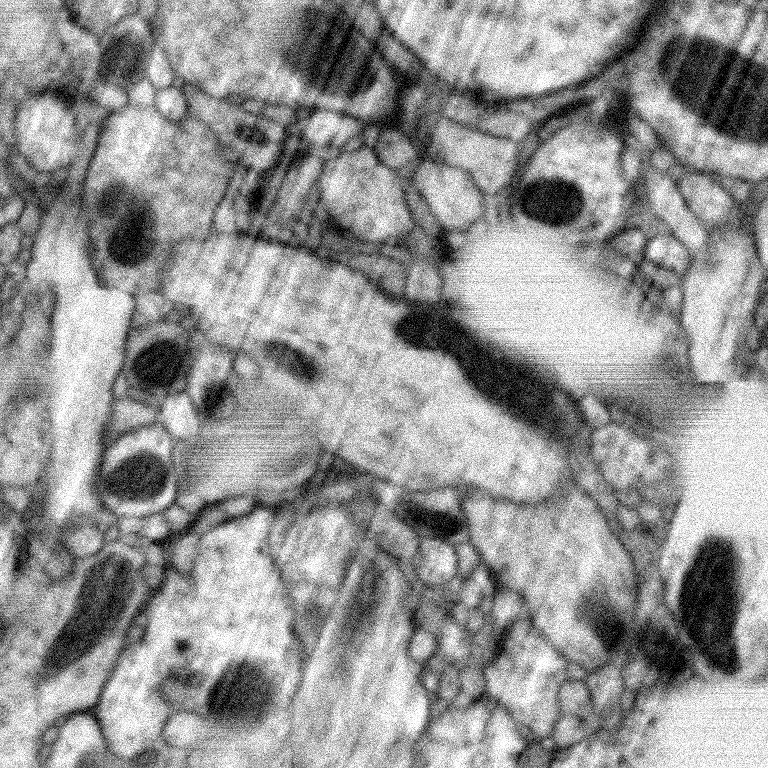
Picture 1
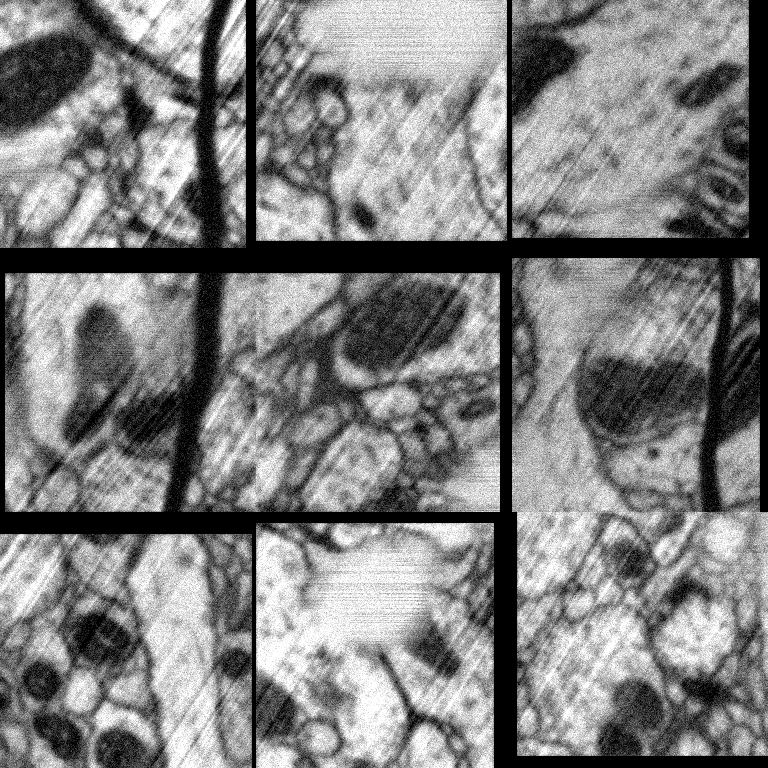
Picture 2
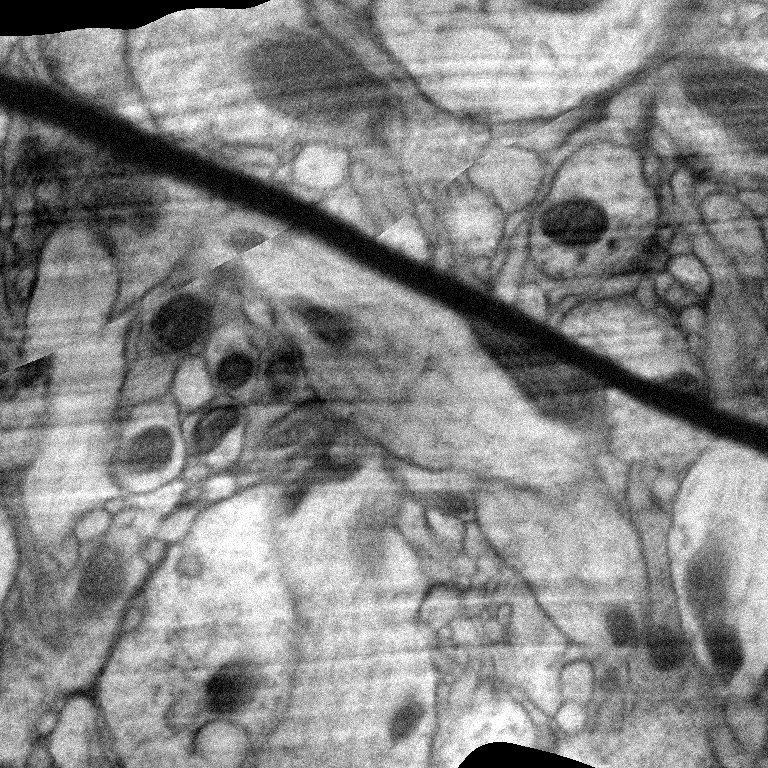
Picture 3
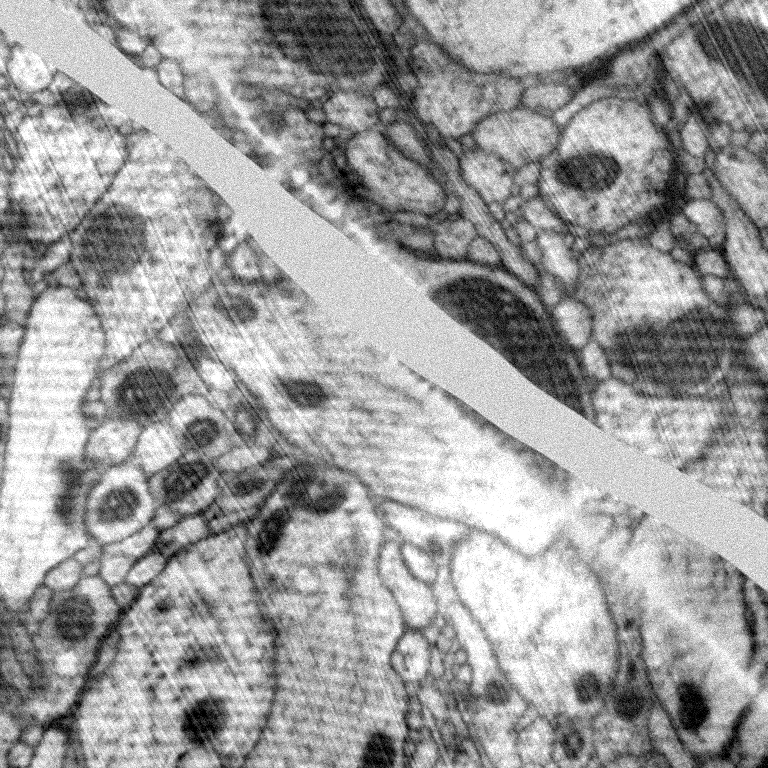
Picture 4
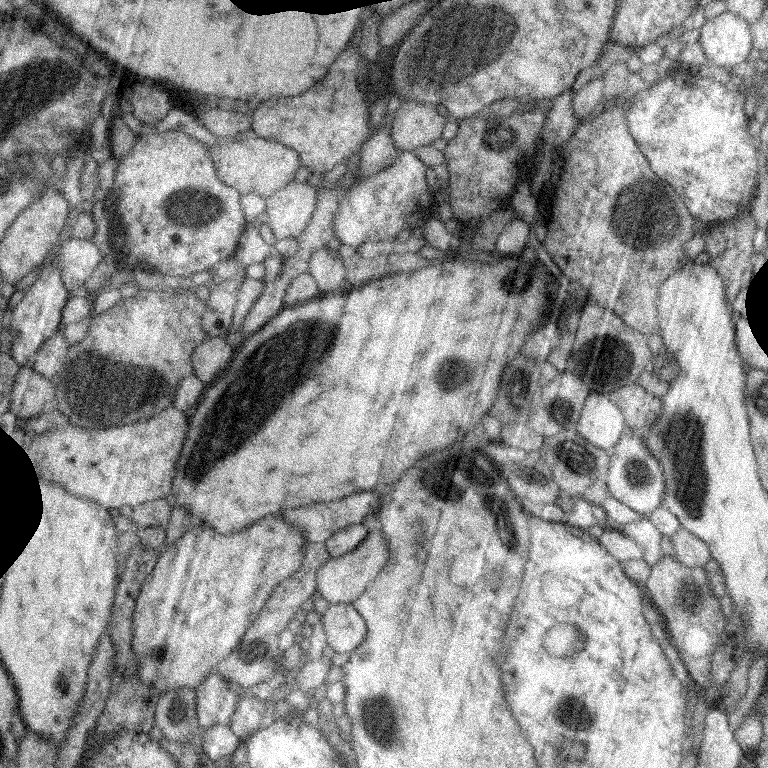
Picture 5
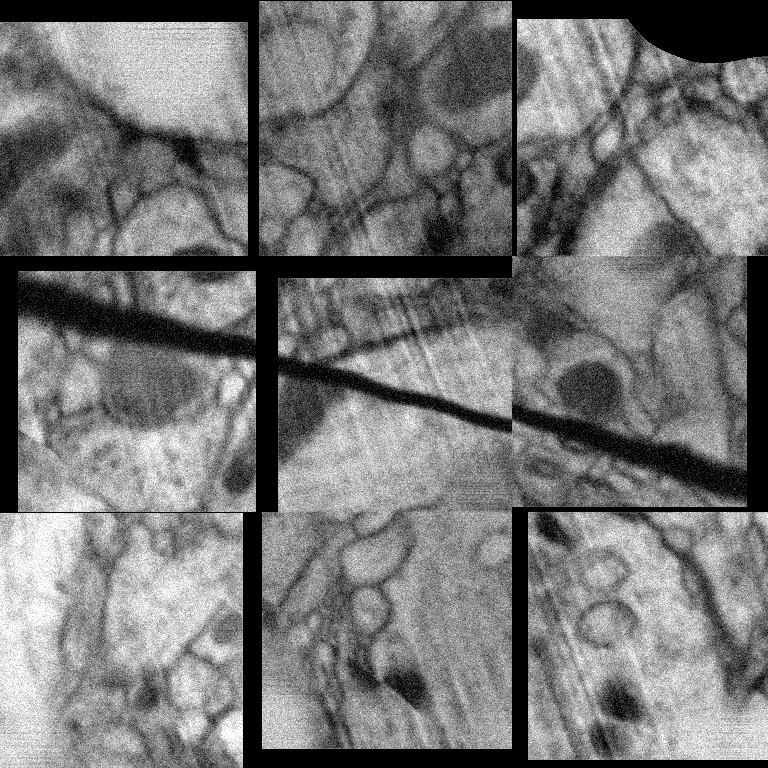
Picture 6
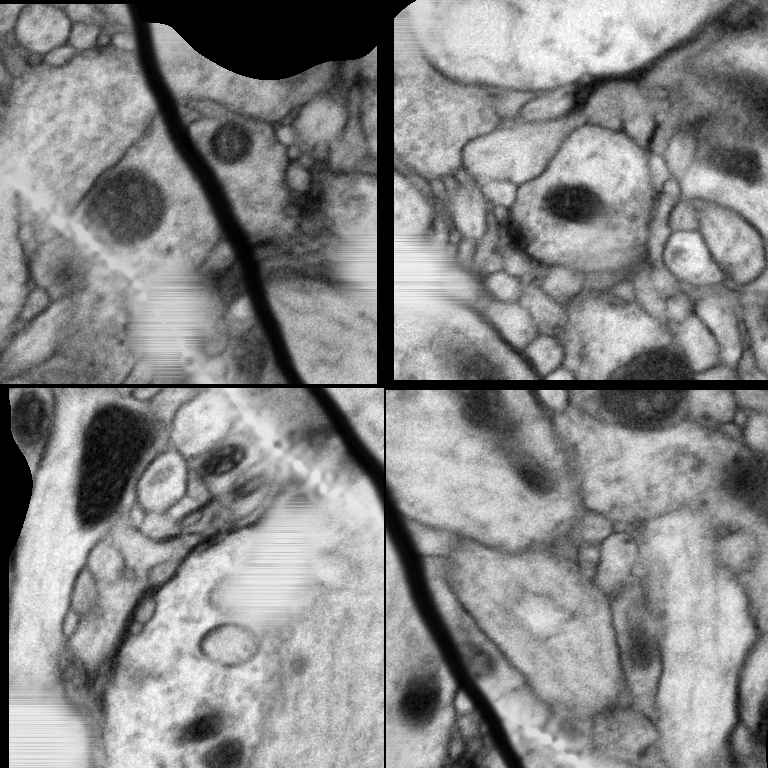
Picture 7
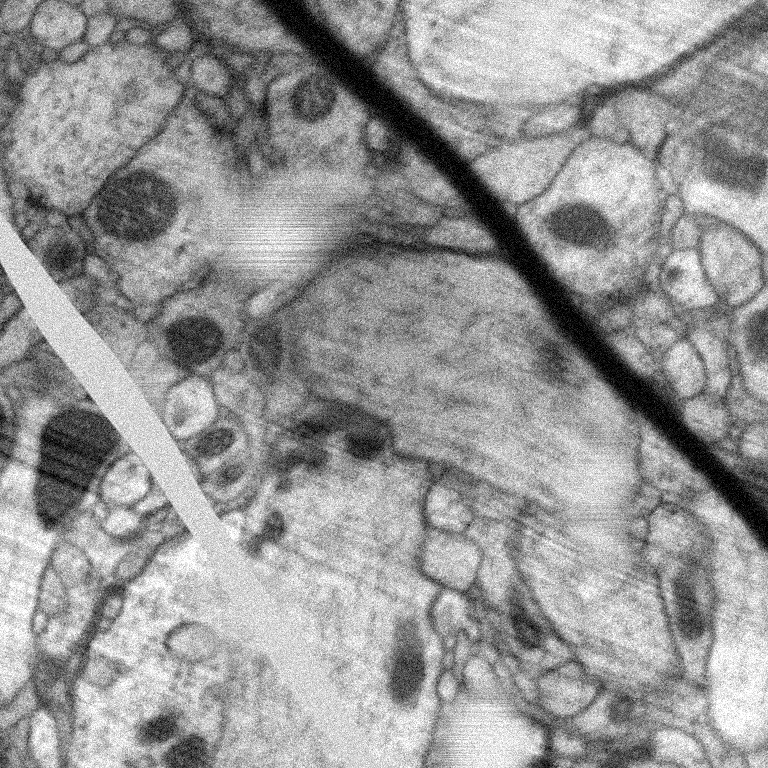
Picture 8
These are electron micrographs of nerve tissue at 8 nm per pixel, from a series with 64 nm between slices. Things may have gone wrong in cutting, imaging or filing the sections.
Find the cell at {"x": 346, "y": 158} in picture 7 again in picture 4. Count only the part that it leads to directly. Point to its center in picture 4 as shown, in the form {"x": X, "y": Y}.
{"x": 401, "y": 134}

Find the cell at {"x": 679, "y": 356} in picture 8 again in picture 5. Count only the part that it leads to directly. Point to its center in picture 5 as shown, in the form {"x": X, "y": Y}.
{"x": 47, "y": 359}

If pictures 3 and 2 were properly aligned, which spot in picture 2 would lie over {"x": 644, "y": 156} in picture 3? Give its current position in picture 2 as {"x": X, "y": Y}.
{"x": 134, "y": 134}

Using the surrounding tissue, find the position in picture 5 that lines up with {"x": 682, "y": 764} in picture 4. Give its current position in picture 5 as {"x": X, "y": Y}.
{"x": 71, "y": 731}

